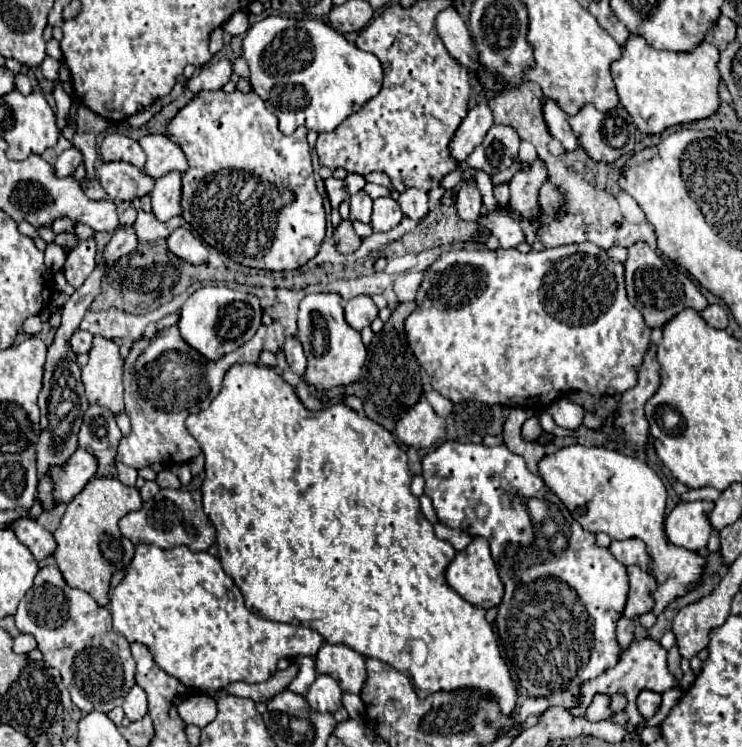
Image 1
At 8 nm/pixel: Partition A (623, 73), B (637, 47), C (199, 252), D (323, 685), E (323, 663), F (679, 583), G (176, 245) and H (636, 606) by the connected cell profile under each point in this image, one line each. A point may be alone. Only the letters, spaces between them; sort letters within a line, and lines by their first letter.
A B
C G
D
E
F
H

